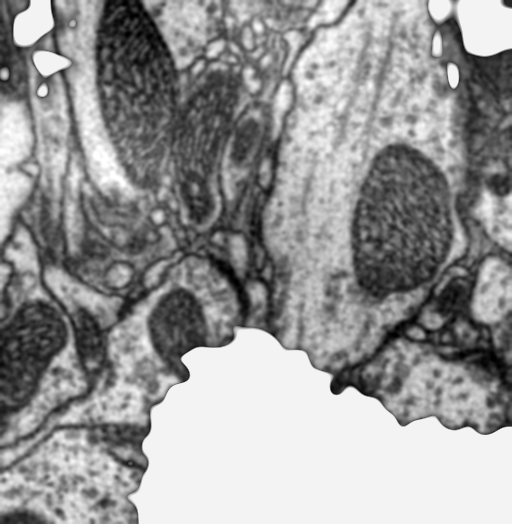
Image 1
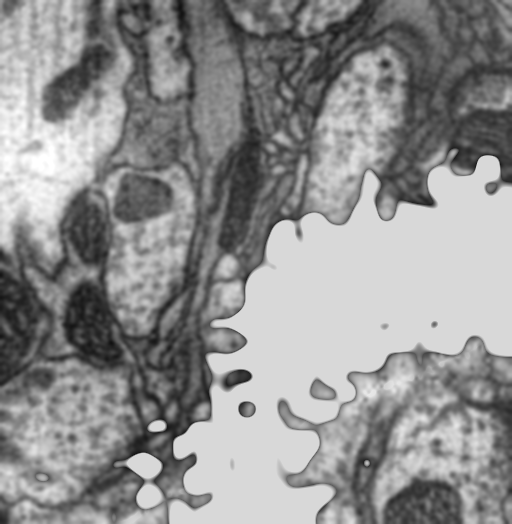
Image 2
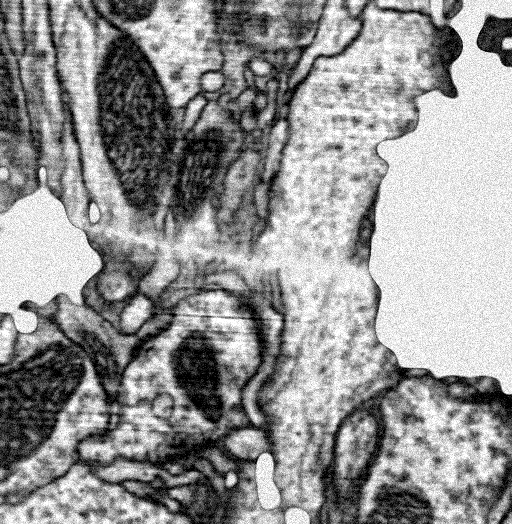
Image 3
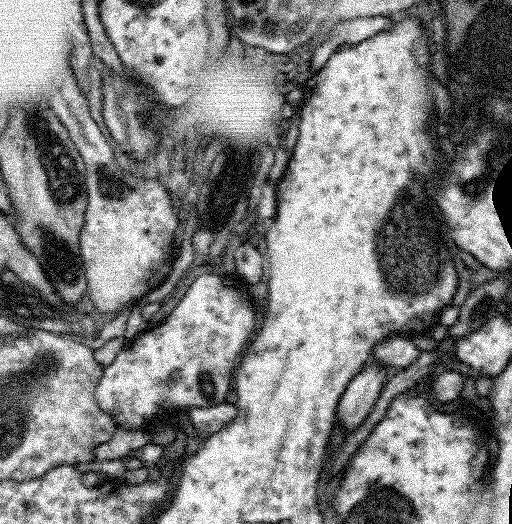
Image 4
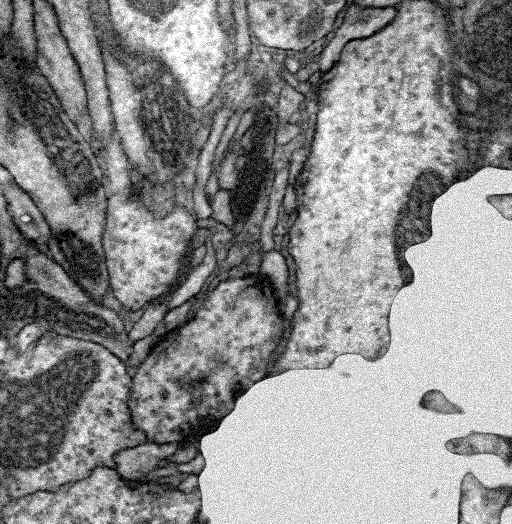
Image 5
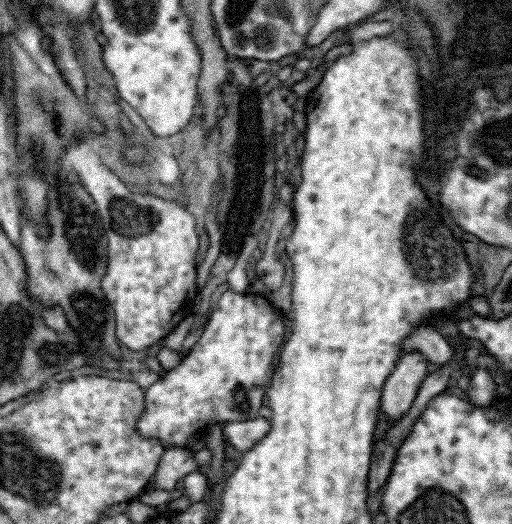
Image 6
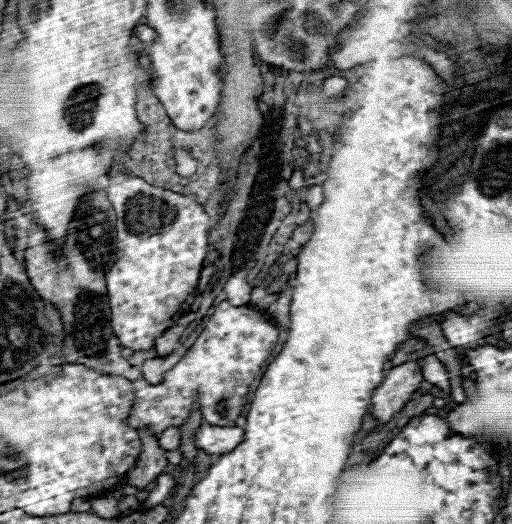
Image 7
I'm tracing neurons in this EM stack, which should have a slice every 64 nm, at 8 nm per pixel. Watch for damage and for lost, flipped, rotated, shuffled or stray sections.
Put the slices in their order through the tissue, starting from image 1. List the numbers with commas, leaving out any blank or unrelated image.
1, 3, 5, 4, 6, 7, 2

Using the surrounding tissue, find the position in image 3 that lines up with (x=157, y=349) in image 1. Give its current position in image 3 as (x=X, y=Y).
(x=175, y=386)

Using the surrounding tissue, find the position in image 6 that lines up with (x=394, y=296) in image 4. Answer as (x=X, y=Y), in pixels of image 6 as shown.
(x=420, y=294)

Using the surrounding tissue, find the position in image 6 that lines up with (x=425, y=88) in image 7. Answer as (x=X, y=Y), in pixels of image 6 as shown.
(x=393, y=72)

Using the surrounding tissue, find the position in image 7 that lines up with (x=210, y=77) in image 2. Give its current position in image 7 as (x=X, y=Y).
(x=231, y=100)

